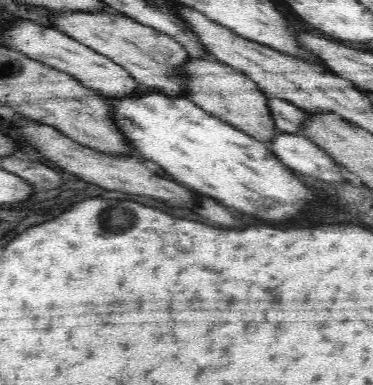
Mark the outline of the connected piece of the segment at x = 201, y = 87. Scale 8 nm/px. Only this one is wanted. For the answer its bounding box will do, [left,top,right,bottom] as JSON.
[178,56,280,142]

